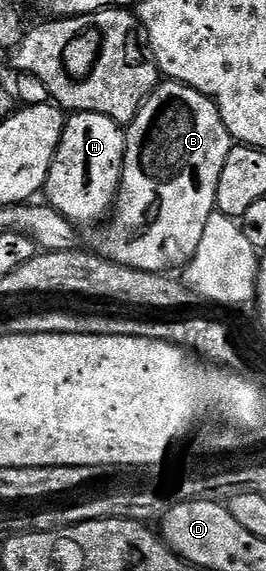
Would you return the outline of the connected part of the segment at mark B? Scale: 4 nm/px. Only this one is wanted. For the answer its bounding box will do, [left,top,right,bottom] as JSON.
[100,81,234,274]

